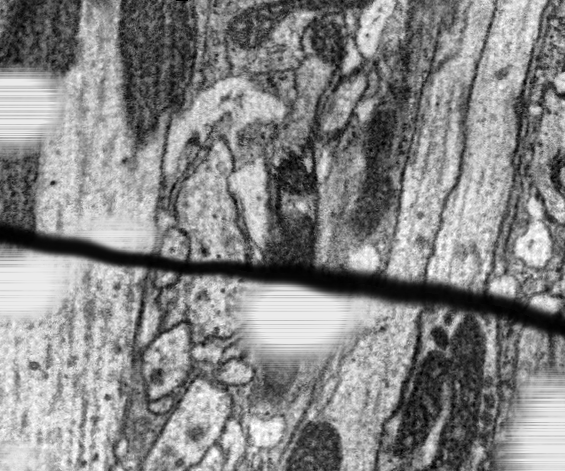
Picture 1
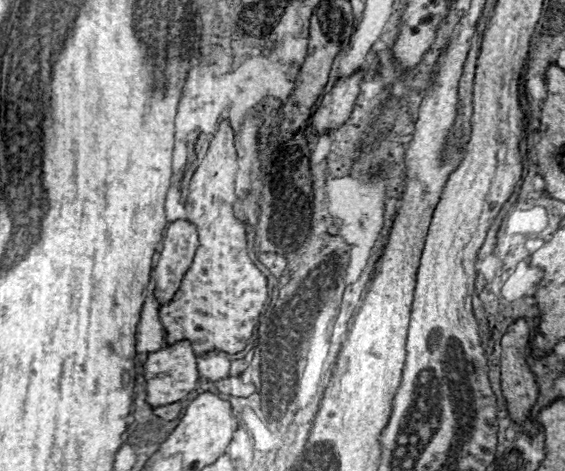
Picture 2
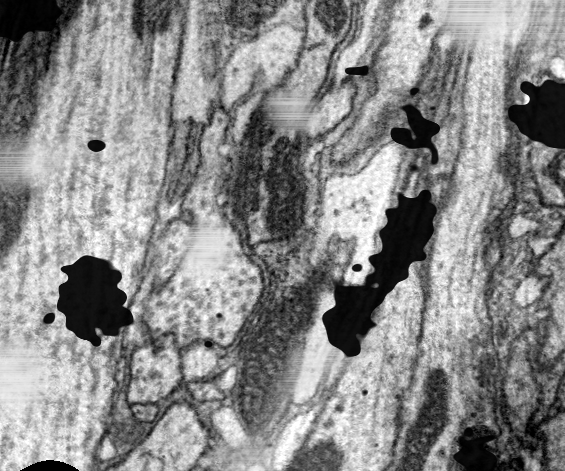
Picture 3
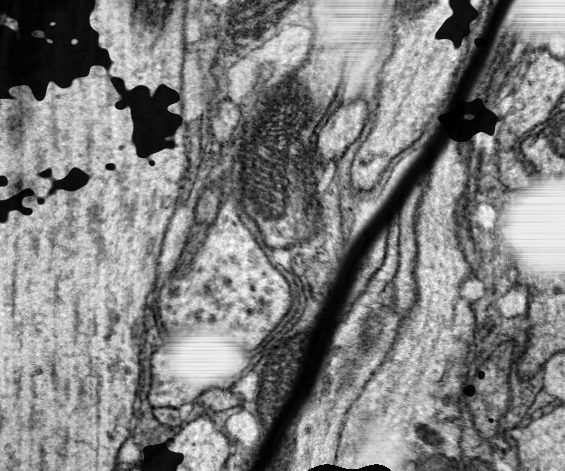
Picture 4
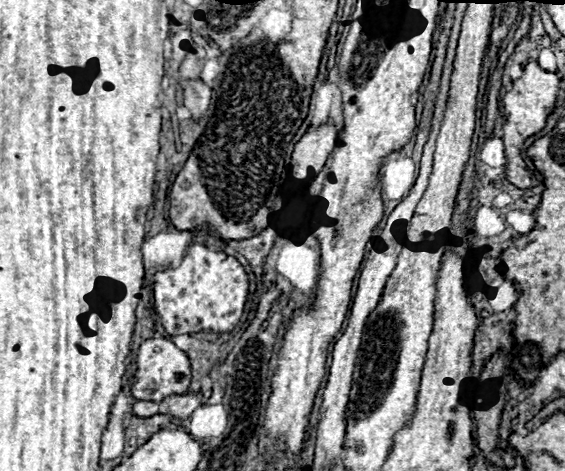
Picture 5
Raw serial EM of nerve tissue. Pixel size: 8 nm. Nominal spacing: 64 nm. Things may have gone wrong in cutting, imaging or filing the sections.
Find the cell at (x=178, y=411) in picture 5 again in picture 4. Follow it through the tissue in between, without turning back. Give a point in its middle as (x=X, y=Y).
(x=216, y=399)

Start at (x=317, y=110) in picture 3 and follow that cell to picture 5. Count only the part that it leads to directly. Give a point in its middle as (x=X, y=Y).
(x=309, y=157)

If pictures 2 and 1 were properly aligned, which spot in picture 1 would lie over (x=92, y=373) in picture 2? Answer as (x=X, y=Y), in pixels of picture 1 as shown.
(x=90, y=361)

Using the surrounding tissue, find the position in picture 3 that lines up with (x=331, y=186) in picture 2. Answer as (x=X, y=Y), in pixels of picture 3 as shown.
(x=330, y=180)

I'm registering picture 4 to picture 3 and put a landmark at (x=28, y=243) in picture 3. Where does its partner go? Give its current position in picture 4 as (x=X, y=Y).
(x=40, y=249)

